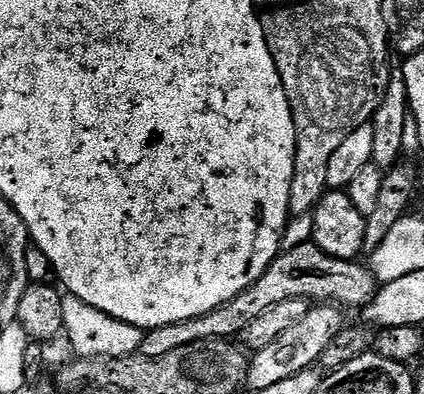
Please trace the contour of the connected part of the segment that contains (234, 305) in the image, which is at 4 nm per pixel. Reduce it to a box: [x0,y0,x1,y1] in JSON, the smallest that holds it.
[141,243,376,356]

